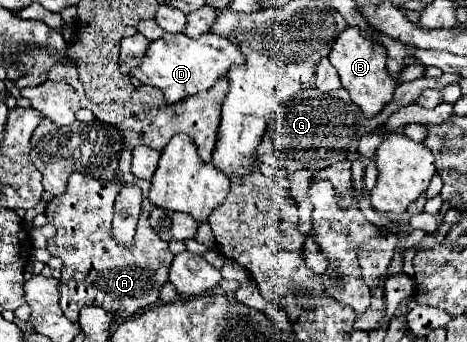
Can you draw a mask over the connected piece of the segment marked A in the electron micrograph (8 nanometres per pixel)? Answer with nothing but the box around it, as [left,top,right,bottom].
[46,149,174,321]

